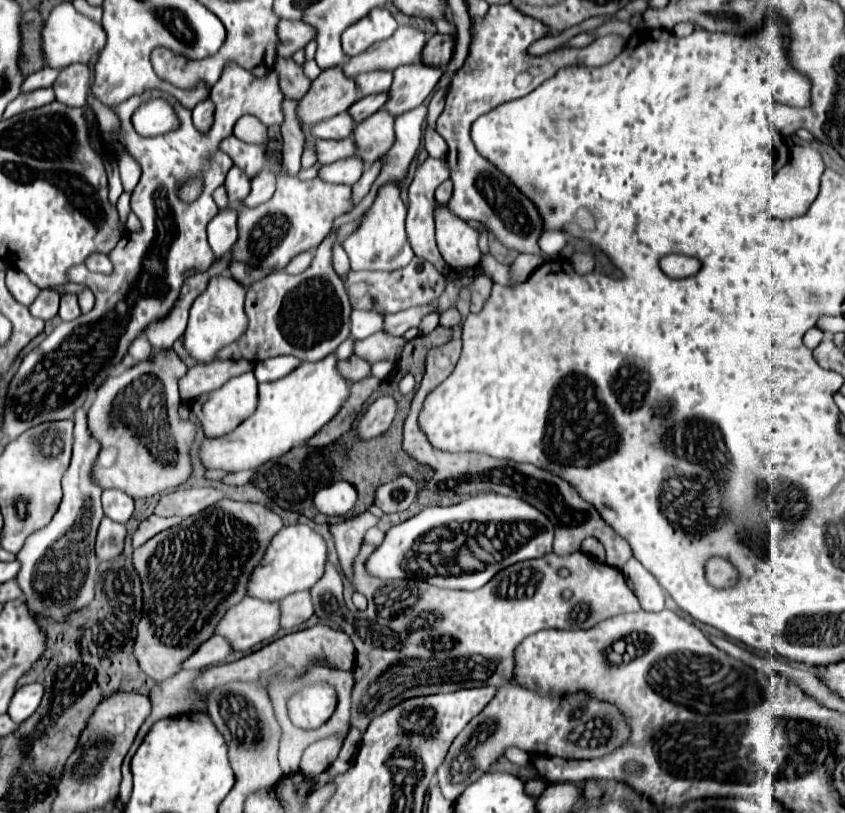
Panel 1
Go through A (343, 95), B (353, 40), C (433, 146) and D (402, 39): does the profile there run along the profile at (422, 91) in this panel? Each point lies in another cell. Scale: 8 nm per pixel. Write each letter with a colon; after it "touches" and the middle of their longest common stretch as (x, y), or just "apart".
A: apart
B: apart
C: apart
D: touches (407, 64)

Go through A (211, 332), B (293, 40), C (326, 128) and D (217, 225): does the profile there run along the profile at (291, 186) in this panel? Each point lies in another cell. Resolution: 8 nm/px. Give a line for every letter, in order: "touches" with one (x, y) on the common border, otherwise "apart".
A: touches (236, 281)
B: apart
C: apart
D: touches (237, 230)

